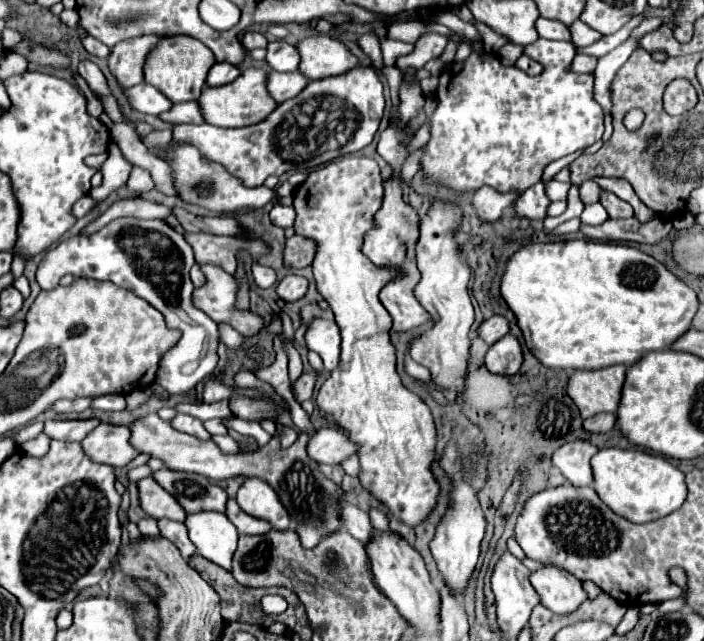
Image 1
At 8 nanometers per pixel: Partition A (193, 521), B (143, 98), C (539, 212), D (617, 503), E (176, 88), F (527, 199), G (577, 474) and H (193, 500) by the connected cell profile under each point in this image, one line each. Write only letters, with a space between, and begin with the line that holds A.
A
B
C F
D
E
G
H

